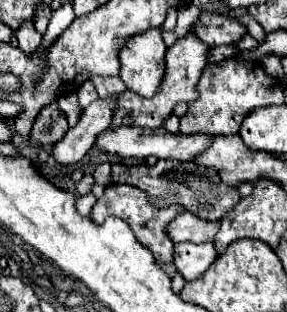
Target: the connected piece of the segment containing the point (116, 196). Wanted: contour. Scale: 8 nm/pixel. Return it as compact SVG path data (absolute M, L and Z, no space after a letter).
M111 183L105 187L105 193L95 201L93 209L91 209L91 221L93 223L103 223L107 215L115 215L115 217L121 217L123 221L129 223L129 227L133 229L137 241L141 245L145 245L155 261L161 265L161 263L171 263L171 255L173 255L173 241L169 241L169 235L165 233L165 229L169 227L169 221L173 221L173 217L181 215L183 211L187 209L181 209L181 205L169 205L169 207L157 207L151 203L149 195L145 195L145 191L137 189L137 187L129 187L129 185L117 185L117 183Z

